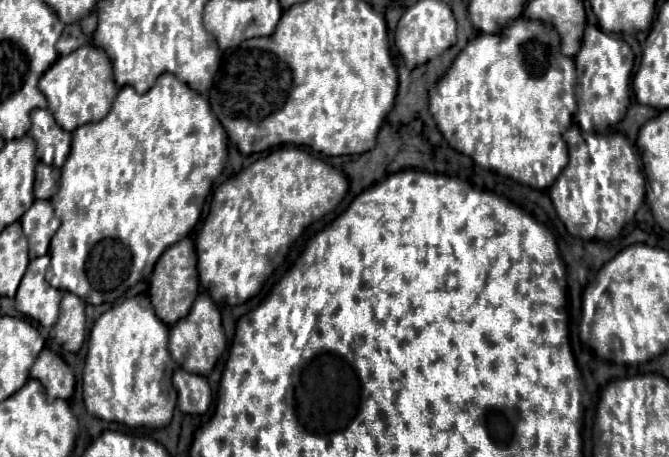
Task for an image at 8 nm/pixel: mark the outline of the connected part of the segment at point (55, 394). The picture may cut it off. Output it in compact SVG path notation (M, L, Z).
M44 348L40 358L36 358L30 370L30 378L40 380L50 398L68 400L74 392L74 372L58 354L48 348Z

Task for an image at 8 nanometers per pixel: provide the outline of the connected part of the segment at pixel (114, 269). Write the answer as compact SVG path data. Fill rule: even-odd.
M162 74L156 84L146 92L146 94L138 94L132 86L124 86L114 104L112 104L112 110L110 114L100 120L98 124L86 124L86 126L80 126L74 134L72 134L72 152L68 156L68 160L64 162L62 166L62 178L60 178L60 190L58 194L50 200L52 202L52 208L54 208L54 216L60 218L60 228L58 232L54 234L52 242L50 242L50 258L52 266L50 272L46 275L46 280L54 286L54 288L60 288L60 290L66 290L66 292L72 292L76 296L80 296L82 300L86 300L88 296L84 296L82 288L90 288L90 292L98 292L102 296L104 302L116 302L120 300L126 290L130 290L130 286L134 286L140 278L148 276L156 264L156 260L160 258L160 254L174 242L178 242L180 238L184 238L186 234L189 234L194 227L200 221L200 212L202 212L202 206L206 202L206 196L212 188L212 182L214 178L222 172L226 164L228 156L227 137L222 124L218 122L218 118L212 114L210 110L210 104L208 100L204 100L200 94L196 94L194 90L190 90L184 82L180 82L174 74Z

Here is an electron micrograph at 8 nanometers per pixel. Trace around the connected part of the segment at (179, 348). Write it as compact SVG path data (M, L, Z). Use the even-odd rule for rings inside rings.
M200 294L196 298L190 314L184 316L180 322L176 322L176 326L170 328L170 344L168 344L168 350L170 350L172 358L184 370L206 376L214 368L216 360L222 356L224 348L226 348L226 336L224 336L224 330L222 330L220 312L218 312L216 304L212 302L212 298L208 294Z

